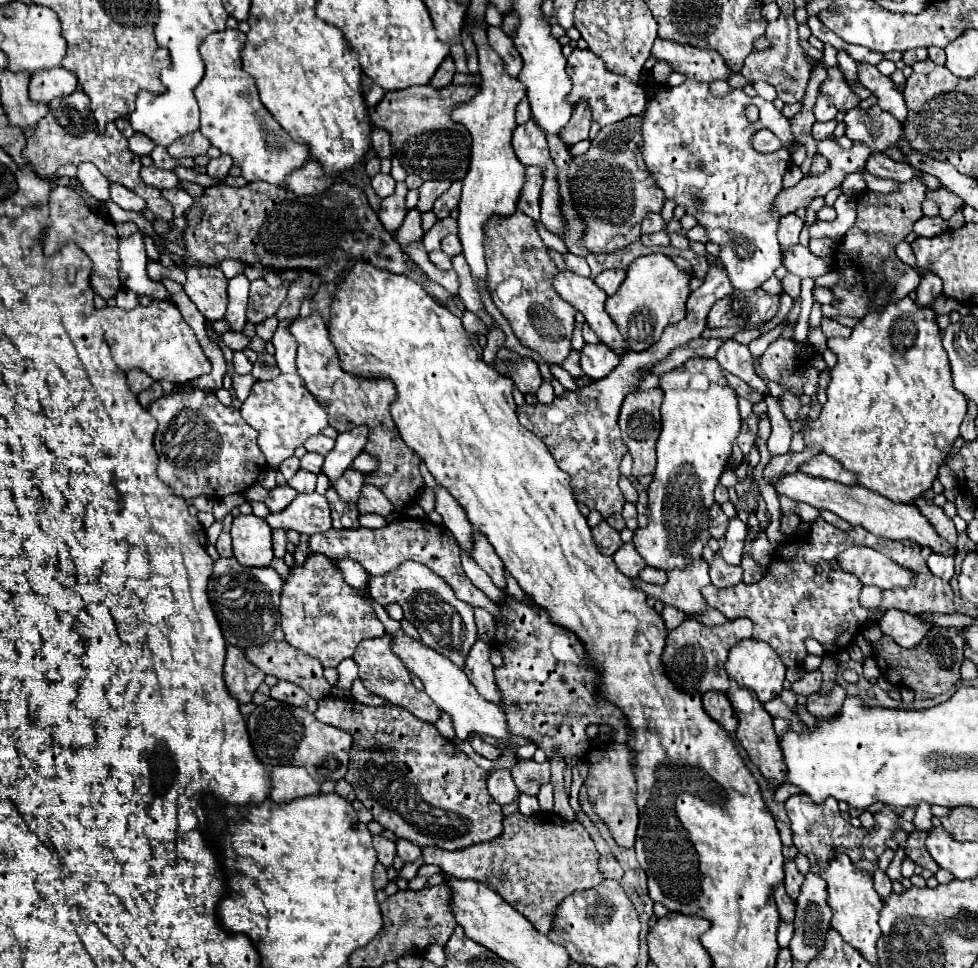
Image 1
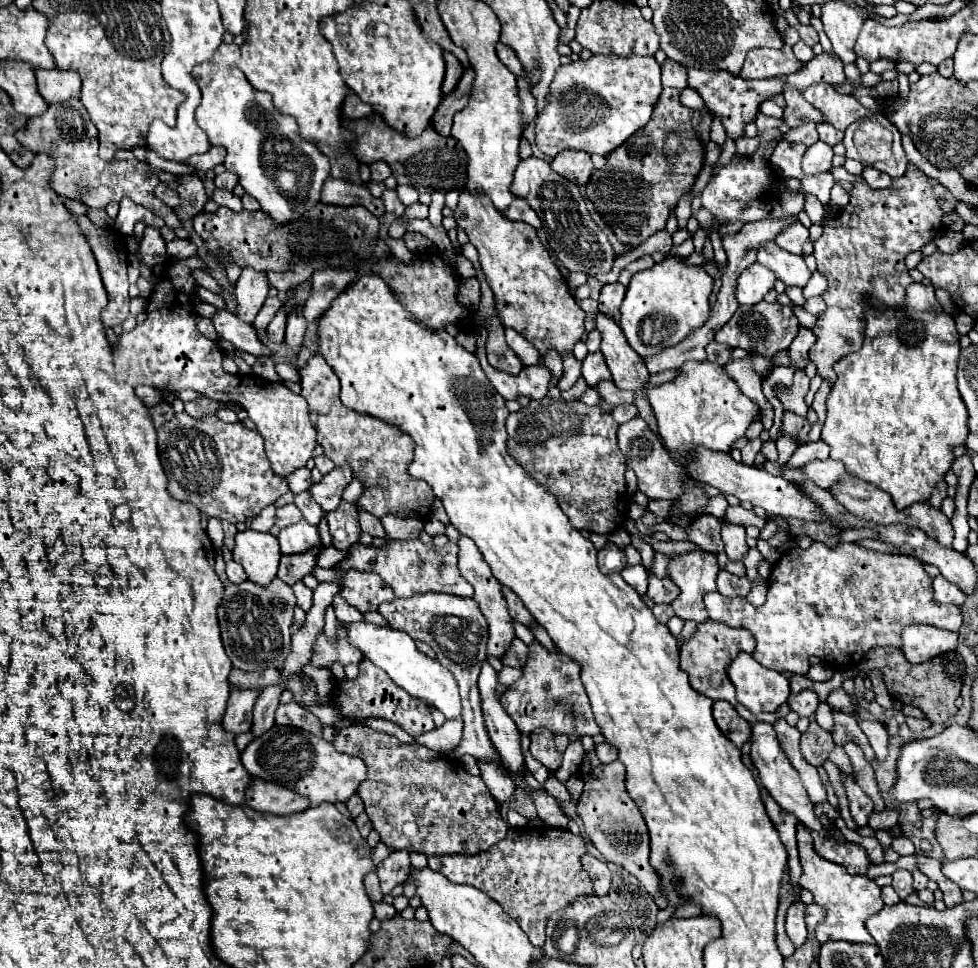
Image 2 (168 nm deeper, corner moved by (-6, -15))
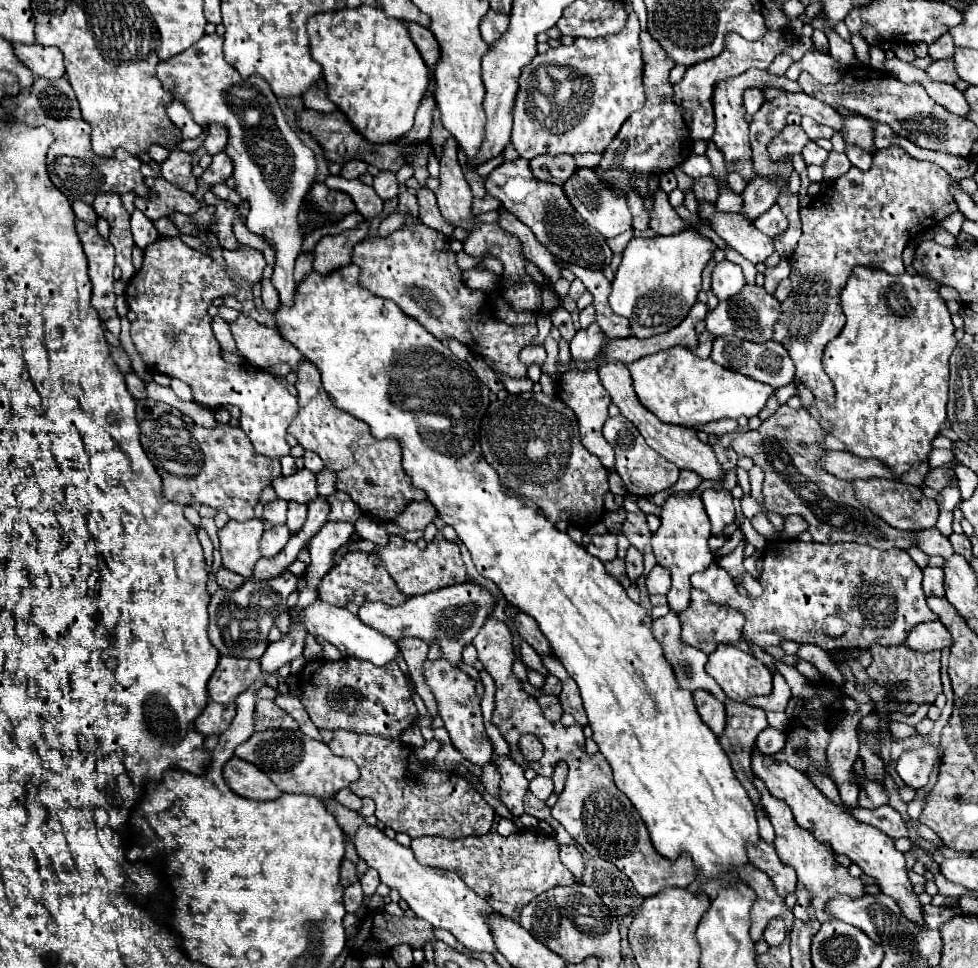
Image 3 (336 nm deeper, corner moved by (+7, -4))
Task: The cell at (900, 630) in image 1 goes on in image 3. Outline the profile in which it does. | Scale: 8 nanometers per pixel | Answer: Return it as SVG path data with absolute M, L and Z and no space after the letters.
M923 622L909 632L905 640L907 648L913 648L915 652L929 652L929 650L943 650L945 646L951 646L949 630L939 622Z

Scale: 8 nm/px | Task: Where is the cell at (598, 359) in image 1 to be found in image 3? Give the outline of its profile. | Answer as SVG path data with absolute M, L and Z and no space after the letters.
M591 324L585 330L579 330L571 340L571 356L577 362L591 362L603 344L603 332L597 324Z

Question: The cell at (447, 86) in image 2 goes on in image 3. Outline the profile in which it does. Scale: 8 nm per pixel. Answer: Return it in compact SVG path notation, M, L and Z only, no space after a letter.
M405 22L405 24L409 28L409 34L411 34L417 50L421 52L425 64L433 70L435 64L437 64L437 60L439 60L439 56L441 56L441 48L439 48L433 32L427 30L427 28L421 28L419 24L413 24L413 22Z

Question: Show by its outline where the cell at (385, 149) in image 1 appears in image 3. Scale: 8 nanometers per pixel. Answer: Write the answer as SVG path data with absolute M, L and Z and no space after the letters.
M351 160L351 162L347 162L343 166L341 176L345 176L345 178L359 178L365 172L367 172L367 164L363 160Z

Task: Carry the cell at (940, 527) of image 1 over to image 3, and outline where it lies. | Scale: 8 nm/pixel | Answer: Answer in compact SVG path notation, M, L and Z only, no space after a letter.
M869 478L869 480L853 480L851 482L855 498L867 506L875 516L879 516L881 520L885 520L887 524L891 524L893 528L899 530L921 530L921 528L933 528L937 522L937 502L927 498L921 488L911 486L911 484L903 484L903 482L893 482L893 480L885 480L885 478Z

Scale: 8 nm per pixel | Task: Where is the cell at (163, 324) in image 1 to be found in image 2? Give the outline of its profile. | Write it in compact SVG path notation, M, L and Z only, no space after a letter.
M188 257L188 259L180 259L174 261L170 259L166 263L164 275L161 276L160 282L153 289L148 304L146 306L146 321L142 325L136 325L134 331L130 333L122 333L118 337L118 345L114 347L114 359L116 359L116 371L118 375L130 385L130 387L138 387L138 385L150 385L156 387L160 391L166 393L178 393L182 389L192 389L196 393L202 393L206 397L210 397L216 403L222 405L240 405L248 417L256 423L256 431L264 437L264 447L266 447L266 455L272 463L272 471L280 477L288 477L292 471L296 471L298 467L304 467L306 461L312 457L312 449L316 447L316 431L310 425L308 419L308 405L306 399L302 395L292 393L284 383L270 383L260 379L258 375L250 373L250 375L230 375L222 369L222 359L224 359L224 351L216 341L206 339L196 323L196 311L194 311L194 300L200 297L197 293L196 281L192 277L194 269L204 269L208 271L208 265L200 259L200 257Z

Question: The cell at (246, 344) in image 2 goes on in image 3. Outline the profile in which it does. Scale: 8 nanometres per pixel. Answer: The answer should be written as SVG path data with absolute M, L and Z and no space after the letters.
M239 314L239 318L229 326L241 356L245 356L247 362L257 368L287 362L293 370L297 370L299 362L303 360L301 352L289 344L289 340L285 340L277 330L257 324L253 318Z

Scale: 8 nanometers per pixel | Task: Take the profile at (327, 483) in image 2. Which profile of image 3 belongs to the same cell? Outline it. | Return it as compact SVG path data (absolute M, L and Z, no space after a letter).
M307 468L297 470L291 476L279 476L279 480L273 480L271 484L279 498L283 500L295 500L295 502L311 502L317 494L317 474L309 472Z

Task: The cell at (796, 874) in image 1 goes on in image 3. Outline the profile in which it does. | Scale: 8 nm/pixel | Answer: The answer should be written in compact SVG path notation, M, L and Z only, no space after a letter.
M773 918L767 928L765 928L765 934L763 934L763 940L767 940L769 946L779 946L787 936L787 928L785 928L785 922L781 918Z

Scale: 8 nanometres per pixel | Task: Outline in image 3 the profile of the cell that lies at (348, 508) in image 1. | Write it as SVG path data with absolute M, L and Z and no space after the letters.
M341 490L327 496L327 502L331 506L327 520L331 520L331 522L351 522L351 524L355 524L357 516L361 516L361 510L357 508L357 504L353 504L353 500L349 500L349 496Z

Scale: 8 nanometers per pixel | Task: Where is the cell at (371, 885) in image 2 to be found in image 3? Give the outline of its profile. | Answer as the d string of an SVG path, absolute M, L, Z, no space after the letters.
M343 860L343 864L341 864L341 884L343 886L351 886L355 882L359 882L355 864L351 860Z

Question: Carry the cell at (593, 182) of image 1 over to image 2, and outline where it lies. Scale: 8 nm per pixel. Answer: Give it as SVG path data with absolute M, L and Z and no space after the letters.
M672 59L662 63L662 95L654 107L650 123L630 135L612 155L606 159L604 169L592 173L586 185L588 199L594 203L604 221L612 227L622 243L640 245L650 235L666 227L670 211L676 209L678 199L694 185L696 175L704 163L704 143L700 139L686 139L682 151L674 159L666 159L664 139L670 131L684 131L690 127L692 109L680 103L680 93L686 87L686 69Z

